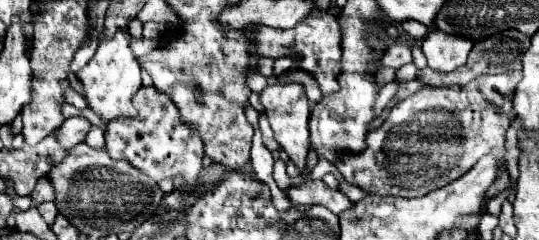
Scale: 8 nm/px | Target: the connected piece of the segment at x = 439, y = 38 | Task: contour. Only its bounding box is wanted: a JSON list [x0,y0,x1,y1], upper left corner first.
[422,28,474,72]

